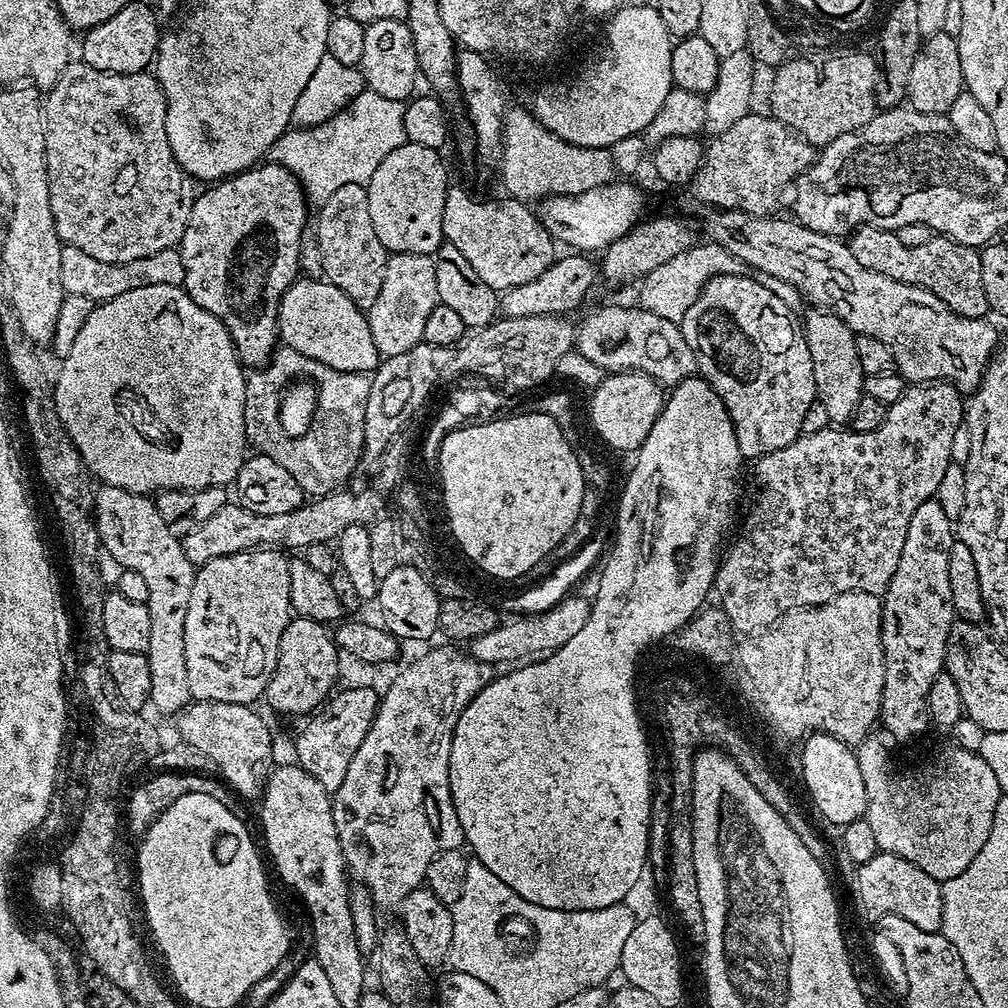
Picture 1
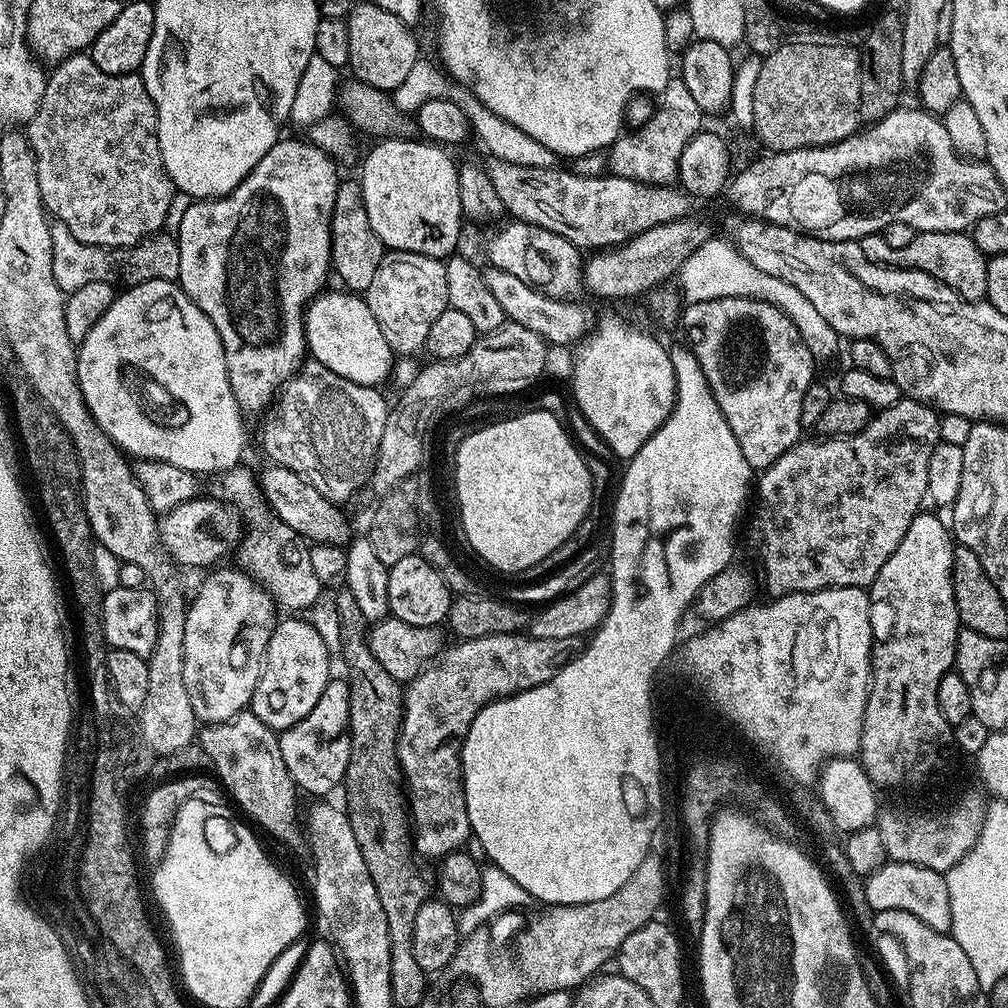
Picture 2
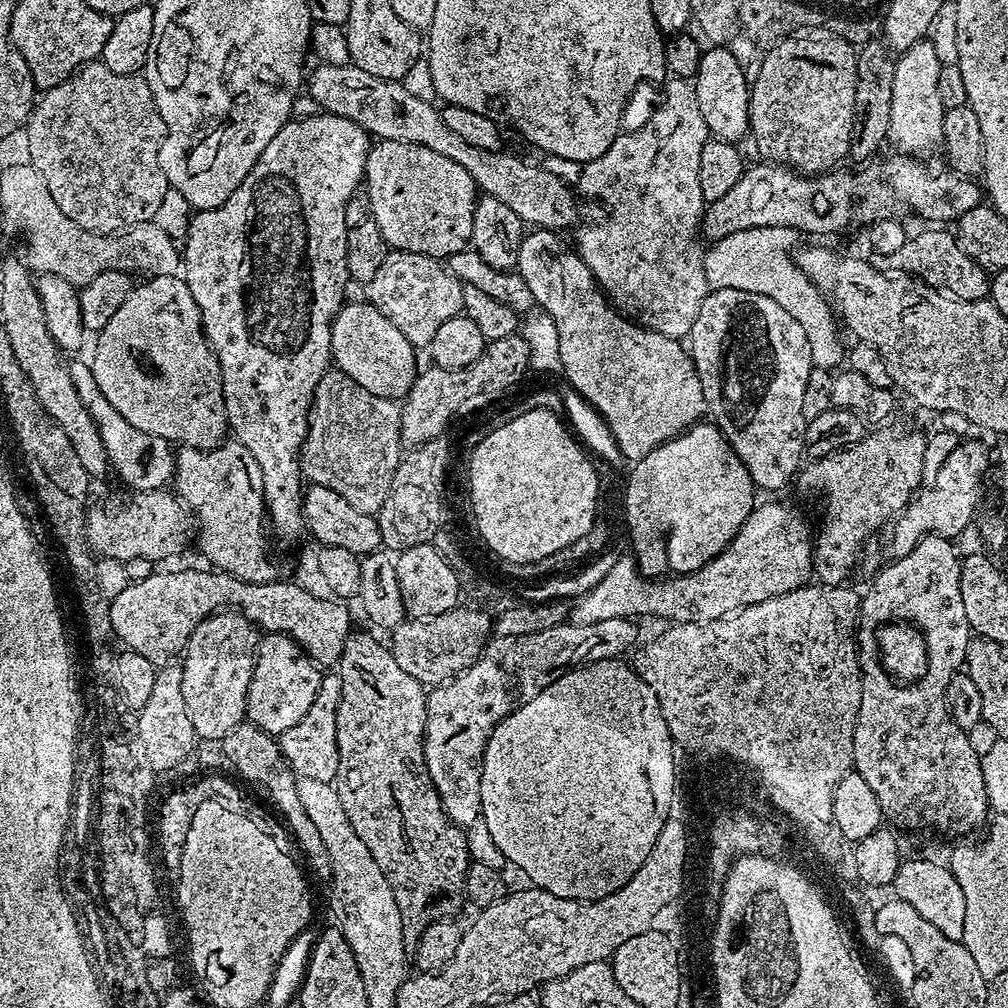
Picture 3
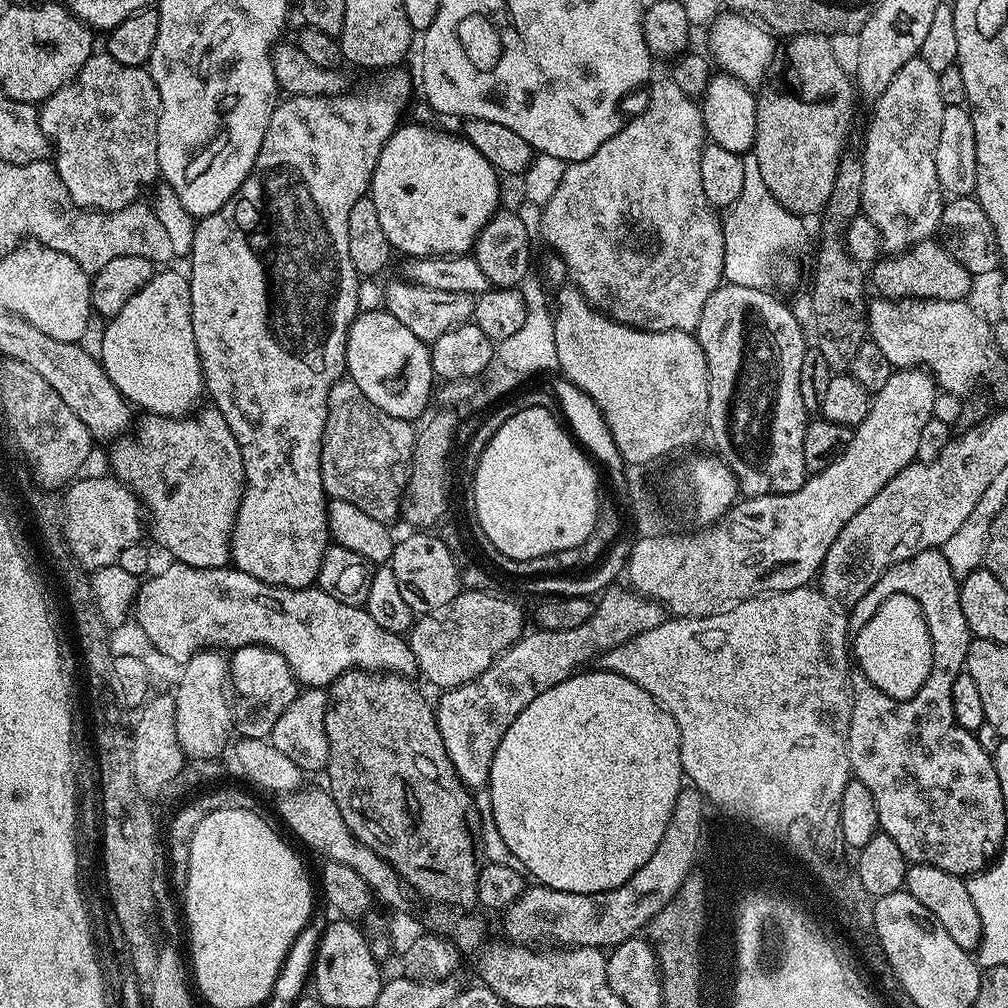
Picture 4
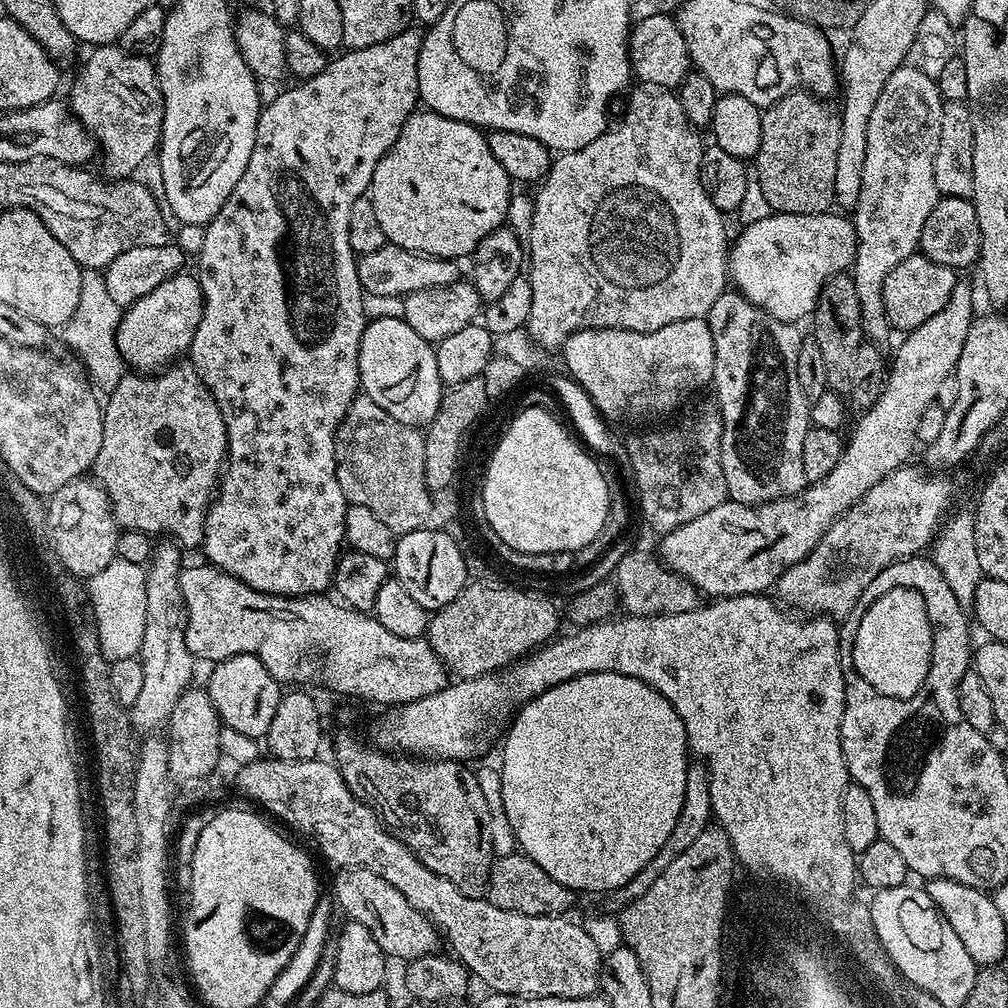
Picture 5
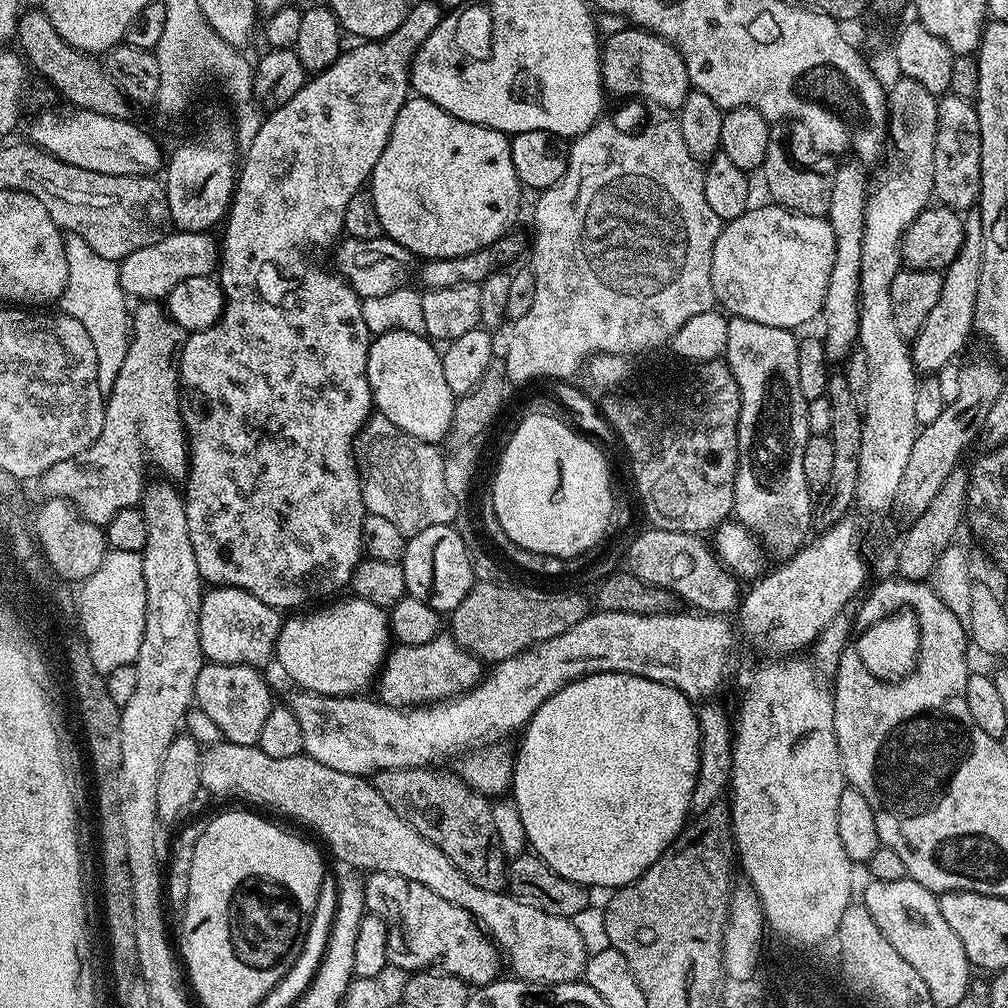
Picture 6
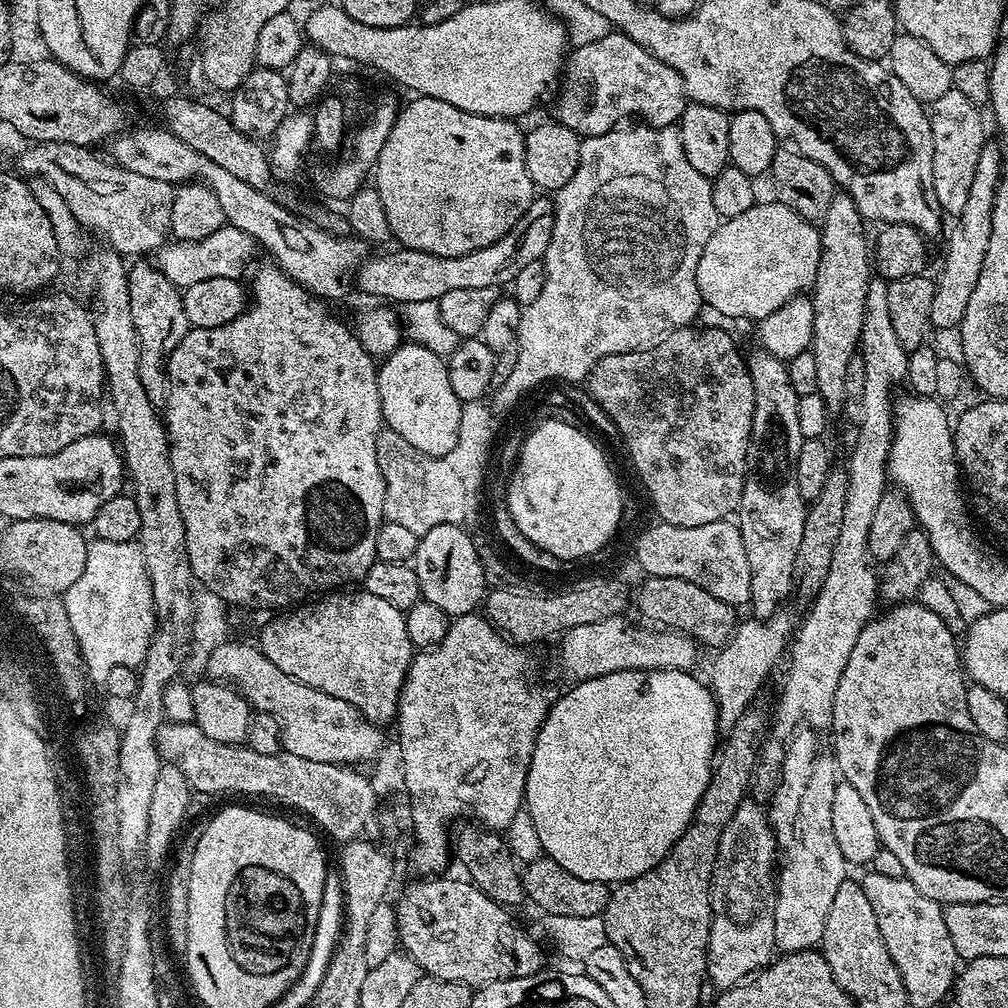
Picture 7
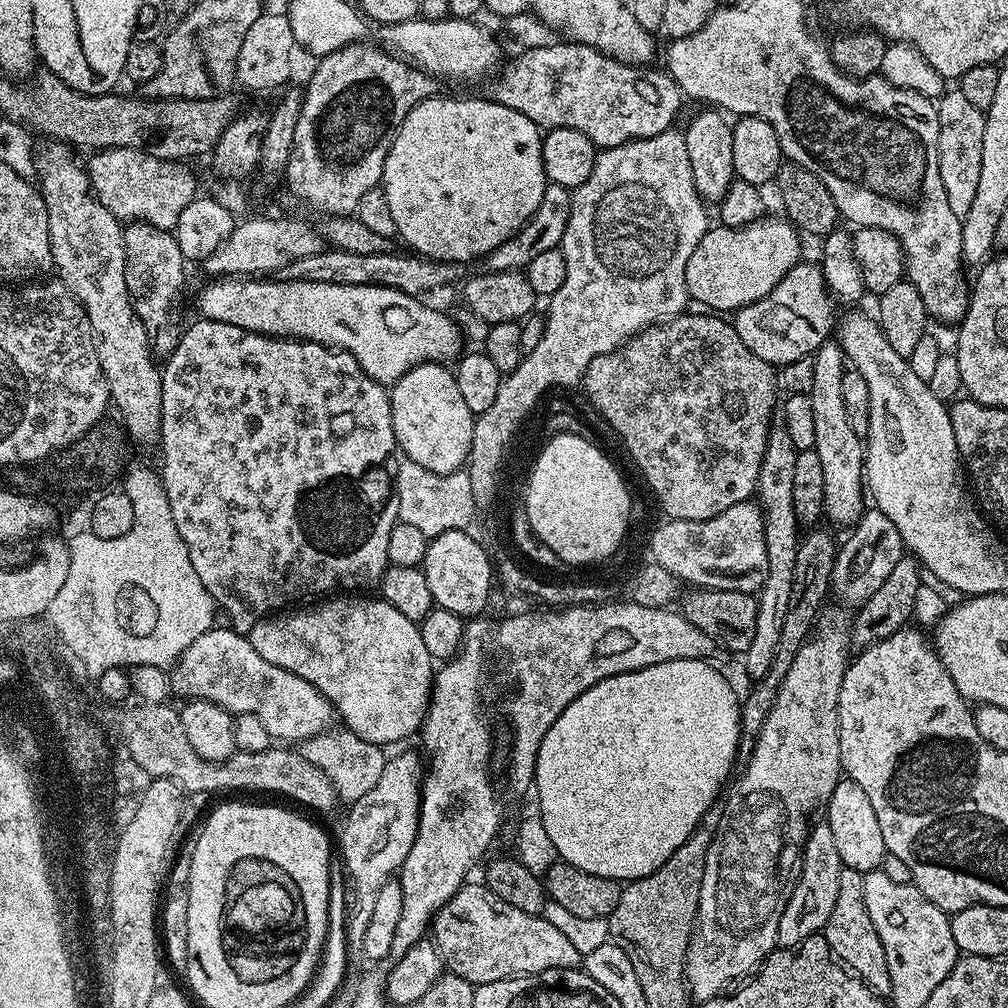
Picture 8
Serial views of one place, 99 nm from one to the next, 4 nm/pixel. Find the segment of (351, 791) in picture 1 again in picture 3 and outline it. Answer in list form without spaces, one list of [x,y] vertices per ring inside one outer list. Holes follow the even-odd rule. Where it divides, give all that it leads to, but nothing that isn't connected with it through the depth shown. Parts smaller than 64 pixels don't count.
[[[626,616],[606,618],[593,624],[565,622],[538,630],[538,634],[518,634],[517,636],[493,635],[484,645],[483,652],[464,672],[451,680],[437,684],[427,693],[426,724],[424,730],[424,770],[444,803],[444,813],[456,824],[467,826],[481,819],[480,779],[484,750],[492,732],[516,708],[521,708],[530,698],[542,694],[546,686],[556,683],[557,673],[571,670],[597,660],[611,660],[619,657],[628,647],[637,643],[635,619]]]

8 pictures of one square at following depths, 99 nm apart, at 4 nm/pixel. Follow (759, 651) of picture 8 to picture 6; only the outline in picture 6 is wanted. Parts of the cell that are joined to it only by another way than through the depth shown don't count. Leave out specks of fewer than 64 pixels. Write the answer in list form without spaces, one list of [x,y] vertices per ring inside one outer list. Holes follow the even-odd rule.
[[[733,316],[728,322],[724,356],[740,391],[740,413],[736,431],[738,462],[732,511],[739,523],[756,533],[763,547],[771,555],[773,552],[774,555],[780,556],[776,558],[787,558],[799,552],[809,539],[814,507],[814,493],[809,488],[806,474],[802,470],[802,450],[806,450],[810,433],[809,400],[802,398],[802,389],[798,386],[798,336],[795,331],[786,328],[762,326],[762,322],[750,322],[750,318]]]

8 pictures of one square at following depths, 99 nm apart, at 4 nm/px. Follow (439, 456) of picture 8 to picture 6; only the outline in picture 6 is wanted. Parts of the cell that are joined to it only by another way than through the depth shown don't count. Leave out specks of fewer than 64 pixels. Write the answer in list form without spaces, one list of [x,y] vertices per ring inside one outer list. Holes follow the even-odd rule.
[[[402,329],[377,335],[368,346],[368,381],[375,411],[427,444],[439,445],[452,429],[456,400],[442,375],[441,353],[427,335]]]

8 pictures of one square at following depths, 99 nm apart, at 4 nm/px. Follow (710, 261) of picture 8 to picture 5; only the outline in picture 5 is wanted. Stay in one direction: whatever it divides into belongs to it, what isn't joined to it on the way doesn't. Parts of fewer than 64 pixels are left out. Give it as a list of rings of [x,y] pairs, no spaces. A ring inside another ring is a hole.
[[[829,210],[820,212],[819,214],[786,214],[785,212],[773,212],[771,216],[754,220],[743,225],[744,229],[740,232],[740,237],[733,239],[730,244],[728,253],[728,275],[731,283],[734,285],[735,291],[739,292],[754,306],[758,306],[762,310],[766,310],[766,314],[770,314],[779,320],[787,320],[789,322],[800,322],[800,319],[811,317],[812,311],[815,310],[816,304],[820,301],[820,291],[822,286],[832,276],[838,276],[847,273],[851,269],[853,262],[856,261],[856,226],[851,219],[848,220],[844,216],[835,216],[835,211]]]

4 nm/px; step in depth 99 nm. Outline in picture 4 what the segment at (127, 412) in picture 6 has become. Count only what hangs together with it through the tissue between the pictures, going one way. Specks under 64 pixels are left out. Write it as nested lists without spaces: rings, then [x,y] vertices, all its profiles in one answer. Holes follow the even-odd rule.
[[[214,406],[207,407],[201,407],[195,413],[196,420],[141,415],[141,420],[139,417],[134,424],[136,448],[140,452],[114,453],[111,471],[116,479],[131,488],[136,495],[146,513],[147,523],[148,520],[152,523],[153,538],[172,555],[171,559],[175,563],[195,568],[223,568],[230,560],[236,511],[244,496],[244,467],[238,442],[230,426],[226,426],[226,418],[222,418],[222,414]]]

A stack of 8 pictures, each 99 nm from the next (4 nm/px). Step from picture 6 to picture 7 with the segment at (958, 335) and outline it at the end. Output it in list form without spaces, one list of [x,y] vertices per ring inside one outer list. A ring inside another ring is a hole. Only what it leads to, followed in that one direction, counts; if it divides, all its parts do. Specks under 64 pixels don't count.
[[[996,142],[985,143],[982,158],[978,158],[978,170],[974,174],[974,182],[970,186],[970,195],[966,198],[966,206],[962,206],[959,216],[955,217],[956,229],[944,248],[944,269],[940,277],[935,277],[934,302],[930,306],[930,321],[940,328],[955,329],[962,322],[962,314],[966,314],[966,305],[974,295],[974,286],[978,286],[978,274],[982,274],[982,262],[986,258],[986,246],[990,246],[992,219],[994,218],[994,202],[996,187],[1000,185],[1001,145]]]

